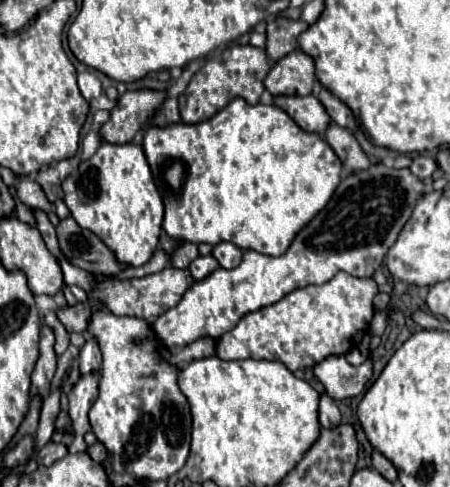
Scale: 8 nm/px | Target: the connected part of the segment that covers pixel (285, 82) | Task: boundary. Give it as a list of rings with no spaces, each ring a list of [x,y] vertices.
[[[302,51],[282,57],[264,79],[272,97],[278,95],[310,95],[314,85],[314,61]]]

